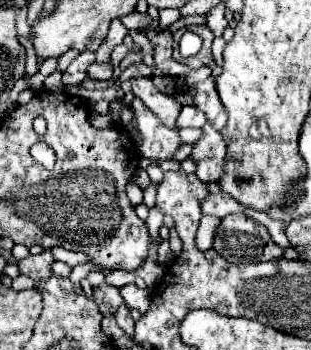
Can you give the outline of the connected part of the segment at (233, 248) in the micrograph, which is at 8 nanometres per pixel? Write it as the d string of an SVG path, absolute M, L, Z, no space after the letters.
M229 214L221 220L213 248L229 262L265 262L283 256L283 248L277 246L267 228L245 214Z

